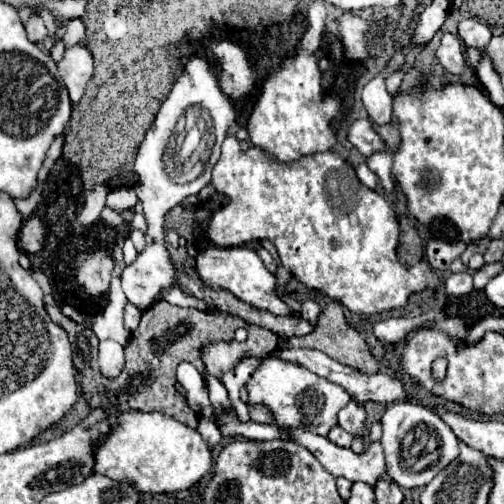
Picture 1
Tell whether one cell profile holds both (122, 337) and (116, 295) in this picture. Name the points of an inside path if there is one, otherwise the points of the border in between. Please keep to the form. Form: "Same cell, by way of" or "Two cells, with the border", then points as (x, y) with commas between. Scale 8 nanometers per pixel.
Same cell, by way of (121, 336)

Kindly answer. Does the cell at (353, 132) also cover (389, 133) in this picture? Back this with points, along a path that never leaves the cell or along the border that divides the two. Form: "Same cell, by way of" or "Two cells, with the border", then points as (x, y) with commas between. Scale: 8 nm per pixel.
Two cells, with the border (375, 126), (376, 131), (381, 135), (383, 142), (385, 142), (385, 144), (387, 144), (387, 146), (389, 147), (389, 151)

